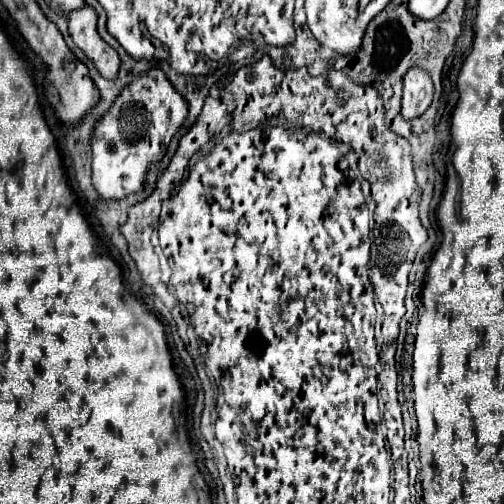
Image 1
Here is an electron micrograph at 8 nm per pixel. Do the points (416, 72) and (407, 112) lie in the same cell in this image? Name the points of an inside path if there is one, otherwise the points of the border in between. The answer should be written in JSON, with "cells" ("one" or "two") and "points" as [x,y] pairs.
{"cells":"one","points":[[414,101]]}

